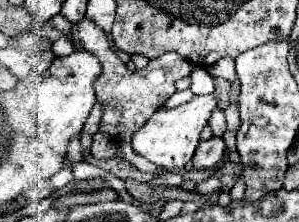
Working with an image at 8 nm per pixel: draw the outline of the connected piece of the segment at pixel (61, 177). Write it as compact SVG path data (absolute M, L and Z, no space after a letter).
M63 166L55 176L51 176L51 184L57 188L57 190L61 190L65 184L69 184L69 182L73 182L73 172L71 172L71 168L69 166Z

